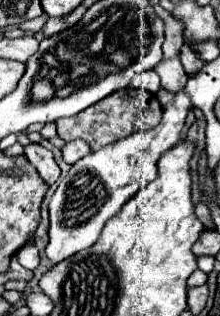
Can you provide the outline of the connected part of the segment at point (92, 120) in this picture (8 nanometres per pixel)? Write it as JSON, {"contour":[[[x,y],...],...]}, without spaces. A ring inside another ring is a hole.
{"contour":[[[126,87],[122,91],[116,91],[108,95],[106,99],[98,101],[94,107],[88,107],[86,111],[78,113],[76,117],[62,117],[56,121],[58,125],[58,135],[64,141],[74,141],[74,139],[84,139],[90,143],[90,148],[100,149],[108,143],[114,143],[118,139],[124,139],[136,131],[146,131],[152,129],[160,123],[162,119],[162,105],[156,99],[156,95],[150,95],[146,91]]]}

